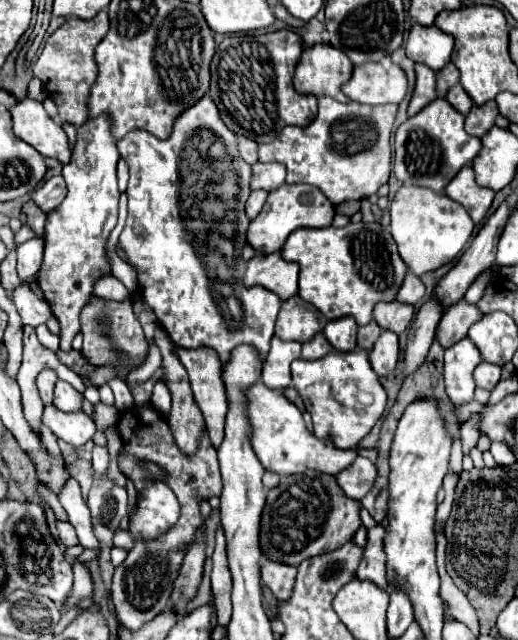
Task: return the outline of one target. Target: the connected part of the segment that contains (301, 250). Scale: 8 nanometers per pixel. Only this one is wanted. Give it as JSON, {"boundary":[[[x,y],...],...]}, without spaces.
{"boundary":[[[359,221],[359,223],[349,223],[345,227],[329,225],[329,227],[321,227],[321,229],[303,227],[289,235],[281,253],[287,261],[297,261],[301,267],[301,271],[299,271],[301,299],[313,303],[327,319],[339,319],[339,317],[351,315],[351,317],[355,317],[357,325],[365,325],[373,319],[373,307],[379,301],[393,301],[407,275],[405,261],[401,259],[401,255],[397,251],[397,243],[395,243],[389,227],[383,227],[379,221],[371,221],[371,223]]]}

